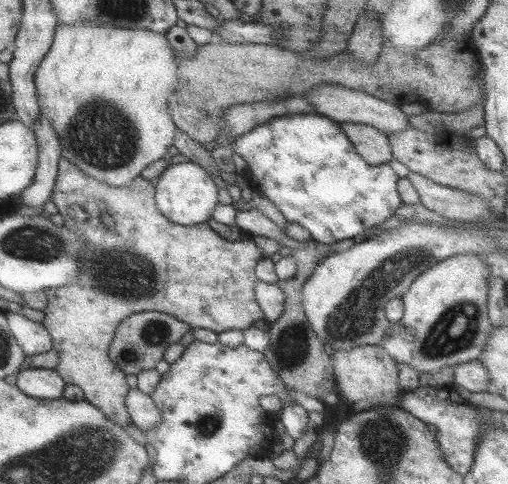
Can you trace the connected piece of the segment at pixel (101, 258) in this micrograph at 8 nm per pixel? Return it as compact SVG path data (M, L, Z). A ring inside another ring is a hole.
M65 157L59 161L59 165L59 177L57 178L57 185L55 186L51 200L57 205L66 227L69 227L69 230L75 231L75 233L79 233L81 238L86 241L86 251L80 253L82 274L78 278L81 279L81 277L83 277L83 285L81 285L81 283L71 283L63 287L45 289L43 292L46 295L47 303L46 306L42 308L44 319L41 322L45 325L45 329L51 333L51 337L53 337L53 347L51 348L60 353L60 363L56 368L56 371L63 376L63 379L66 380L68 384L75 384L81 387L85 394L85 400L102 408L112 420L115 420L118 424L122 424L123 427L127 427L127 425L134 423L126 404L128 393L132 390L132 387L129 385L128 375L125 374L117 364L113 364L109 357L111 344L113 343L117 330L123 321L128 317L131 317L134 313L141 313L141 311L160 311L170 313L171 315L186 321L189 325L192 325L193 328L204 327L217 332L229 331L231 329L249 329L255 321L266 321L265 312L262 310L262 307L256 298L256 286L259 281L258 276L256 275L256 267L268 256L265 255L265 251L255 243L254 235L245 234L240 240L231 241L229 239L223 239L223 237L221 237L215 229L211 229L207 223L183 226L179 223L170 221L165 215L163 215L162 211L158 209L158 203L156 202L156 186L153 185L149 179L139 176L126 186L115 187L109 185L107 182L99 181L97 178L87 175L83 170L79 169L77 165L68 161ZM73 205L79 205L90 214L90 217L86 222L77 221L75 217L71 217L71 207L73 207ZM103 207L109 207L111 214L113 214L111 215L111 218L115 220L115 225L113 225L113 227L105 227L103 217L101 217Z

